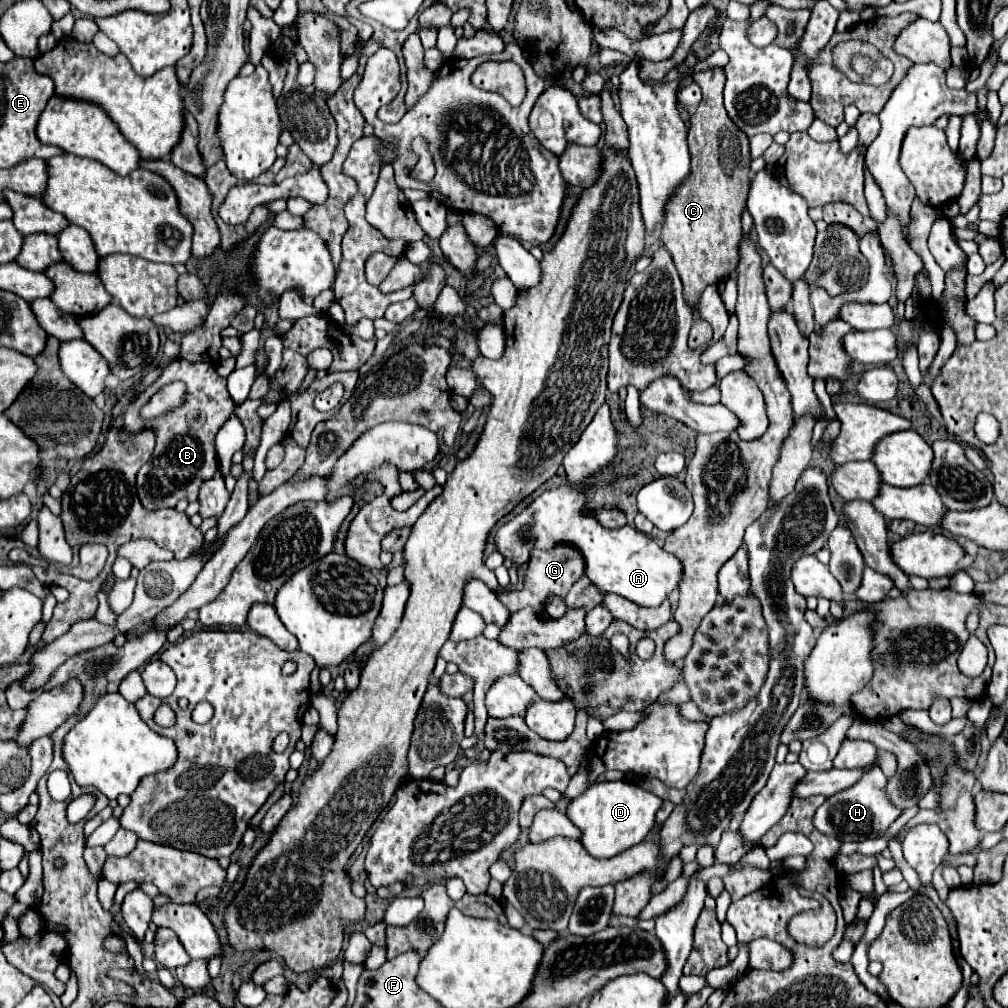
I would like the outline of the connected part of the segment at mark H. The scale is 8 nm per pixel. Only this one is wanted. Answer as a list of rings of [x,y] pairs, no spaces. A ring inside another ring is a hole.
[[[873,768],[871,772],[867,772],[861,778],[861,782],[831,796],[829,802],[825,802],[817,810],[815,820],[813,820],[817,830],[821,830],[823,834],[829,834],[829,836],[835,836],[843,842],[861,842],[861,840],[885,836],[889,832],[889,826],[903,812],[903,810],[897,810],[897,806],[893,806],[893,802],[889,802],[889,796],[885,794],[885,786],[887,786],[887,778],[881,772],[881,768]]]

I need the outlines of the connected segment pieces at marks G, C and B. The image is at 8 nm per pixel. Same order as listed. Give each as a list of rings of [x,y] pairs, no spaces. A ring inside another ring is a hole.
[[[557,546],[557,550],[533,550],[525,576],[523,576],[523,588],[513,590],[513,592],[501,592],[497,594],[499,602],[507,606],[511,612],[523,610],[523,608],[533,608],[537,616],[545,612],[545,604],[549,596],[565,598],[565,594],[571,590],[571,586],[585,574],[585,562],[581,562],[581,554],[573,550],[573,546]]]
[[[711,68],[703,72],[695,72],[693,80],[699,84],[703,92],[703,100],[699,102],[697,110],[689,118],[689,152],[691,152],[691,172],[685,182],[669,198],[669,206],[665,206],[665,222],[661,226],[661,242],[665,250],[671,254],[673,264],[683,280],[683,294],[689,302],[697,300],[705,286],[721,282],[721,278],[729,276],[737,268],[739,260],[739,242],[743,236],[741,230],[741,212],[745,208],[745,200],[749,194],[749,138],[743,130],[733,126],[733,120],[725,114],[723,106],[723,86],[725,86],[725,72],[723,68]]]
[[[185,360],[171,362],[171,364],[165,368],[165,372],[157,378],[157,382],[151,384],[145,392],[139,394],[137,400],[135,400],[131,406],[125,408],[125,416],[123,416],[123,418],[125,418],[125,428],[129,430],[129,434],[135,434],[135,432],[139,432],[141,428],[147,428],[147,426],[149,426],[149,428],[155,428],[155,434],[157,434],[155,452],[153,452],[151,460],[149,460],[145,466],[141,466],[141,470],[139,470],[139,474],[137,474],[137,496],[141,498],[141,504],[143,504],[147,510],[161,510],[161,508],[175,508],[179,500],[187,500],[187,502],[197,500],[201,482],[209,480],[209,478],[215,474],[215,468],[217,468],[217,466],[215,466],[215,434],[219,432],[219,428],[221,428],[231,416],[241,418],[241,422],[243,422],[243,424],[249,424],[249,426],[251,426],[251,422],[253,422],[253,430],[257,430],[257,434],[259,434],[259,430],[261,430],[261,418],[257,418],[257,406],[259,406],[259,404],[261,404],[259,400],[247,400],[247,402],[241,404],[241,406],[233,406],[233,400],[231,400],[231,396],[229,392],[227,392],[226,378],[219,376],[215,370],[211,370],[211,364],[189,364],[189,362],[185,362]],[[173,380],[179,380],[179,382],[183,382],[183,384],[187,386],[185,402],[183,402],[177,410],[167,412],[167,414],[163,414],[163,416],[159,416],[159,418],[155,418],[155,420],[141,420],[141,416],[139,416],[141,407],[150,400],[153,394],[157,394],[157,392],[161,390],[161,386],[167,386],[167,384],[171,384]],[[211,410],[217,410],[217,414],[211,416]],[[245,412],[253,412],[253,420],[251,420],[251,422],[245,422],[245,420],[243,420],[243,414],[245,414]]]

